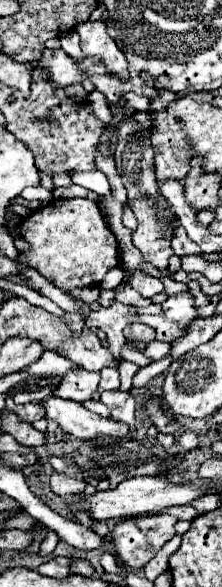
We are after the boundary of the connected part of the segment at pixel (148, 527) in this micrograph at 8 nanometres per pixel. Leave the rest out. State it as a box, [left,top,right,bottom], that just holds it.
[112,513,176,569]

